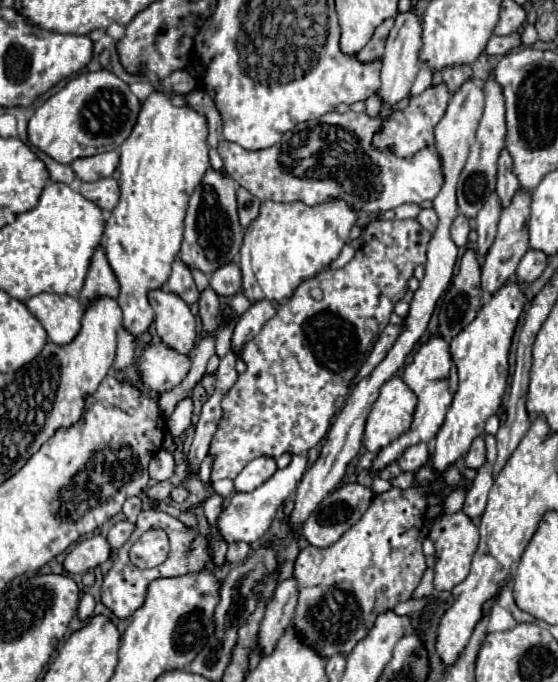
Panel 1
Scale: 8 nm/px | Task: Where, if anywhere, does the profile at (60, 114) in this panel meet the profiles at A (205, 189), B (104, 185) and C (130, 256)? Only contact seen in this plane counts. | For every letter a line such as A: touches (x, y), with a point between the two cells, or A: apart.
A: apart
B: apart
C: touches (132, 128)

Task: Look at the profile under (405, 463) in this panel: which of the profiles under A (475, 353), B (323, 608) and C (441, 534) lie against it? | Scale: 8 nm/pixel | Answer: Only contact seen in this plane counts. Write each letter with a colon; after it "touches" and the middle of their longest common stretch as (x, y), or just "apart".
A: touches (430, 455)
B: touches (421, 467)
C: apart

